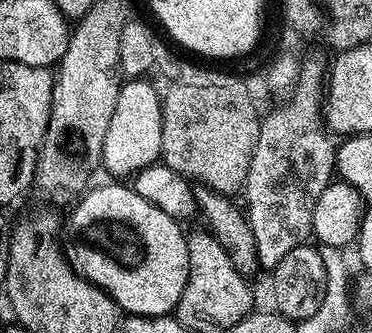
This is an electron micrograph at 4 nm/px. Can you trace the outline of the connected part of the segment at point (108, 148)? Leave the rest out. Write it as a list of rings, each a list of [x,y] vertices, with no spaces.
[[[129,79],[115,99],[115,115],[107,127],[107,139],[103,139],[104,168],[114,173],[114,178],[125,179],[135,175],[143,167],[155,165],[161,161],[161,144],[163,143],[163,115],[161,114],[162,94],[157,93],[149,79]]]

